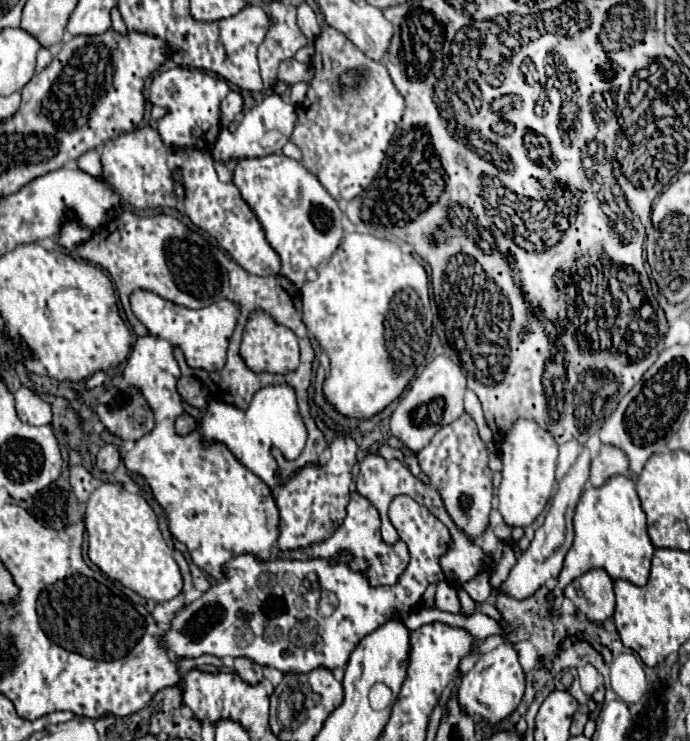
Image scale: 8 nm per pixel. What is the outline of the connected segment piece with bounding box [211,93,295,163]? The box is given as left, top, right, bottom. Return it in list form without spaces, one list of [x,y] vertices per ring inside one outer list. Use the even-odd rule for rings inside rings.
[[[273,93],[273,95],[265,97],[259,105],[255,105],[251,111],[247,111],[233,133],[229,129],[221,129],[215,145],[211,147],[211,155],[213,155],[215,161],[221,161],[221,163],[229,163],[233,159],[239,161],[239,159],[249,159],[249,157],[271,155],[275,151],[269,151],[269,149],[259,145],[261,137],[267,131],[279,131],[283,137],[289,137],[291,131],[293,131],[293,125],[295,125],[295,107],[291,103],[285,103],[279,95]]]

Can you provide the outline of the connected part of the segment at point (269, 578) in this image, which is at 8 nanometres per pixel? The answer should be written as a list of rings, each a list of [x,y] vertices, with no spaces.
[[[409,495],[393,499],[389,519],[411,553],[407,571],[393,587],[371,587],[363,571],[349,567],[351,555],[347,551],[339,551],[335,563],[331,559],[297,561],[283,557],[261,561],[253,553],[243,553],[225,563],[225,579],[211,585],[203,597],[185,605],[175,615],[161,639],[161,647],[177,659],[195,659],[201,655],[249,657],[259,665],[277,667],[283,673],[345,665],[363,637],[393,619],[397,611],[405,611],[407,617],[413,605],[423,599],[427,585],[445,579],[439,557],[451,543],[447,527]]]

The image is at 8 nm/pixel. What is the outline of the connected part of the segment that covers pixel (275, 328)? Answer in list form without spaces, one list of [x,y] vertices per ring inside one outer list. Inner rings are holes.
[[[259,311],[257,315],[249,317],[249,323],[245,327],[245,335],[243,335],[243,343],[241,343],[241,357],[245,359],[245,363],[251,371],[269,371],[269,373],[285,375],[289,371],[295,371],[299,365],[297,337],[293,331],[273,323],[273,319],[269,319],[269,315]]]

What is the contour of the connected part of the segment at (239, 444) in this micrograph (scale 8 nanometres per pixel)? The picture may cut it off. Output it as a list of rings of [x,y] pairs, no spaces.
[[[287,383],[259,389],[251,399],[249,409],[239,409],[221,401],[211,401],[207,413],[199,423],[199,429],[205,443],[227,445],[233,451],[233,455],[237,455],[237,459],[271,489],[275,489],[281,483],[279,467],[271,455],[271,447],[279,449],[285,457],[299,457],[307,441],[307,427],[297,407],[295,389]]]

